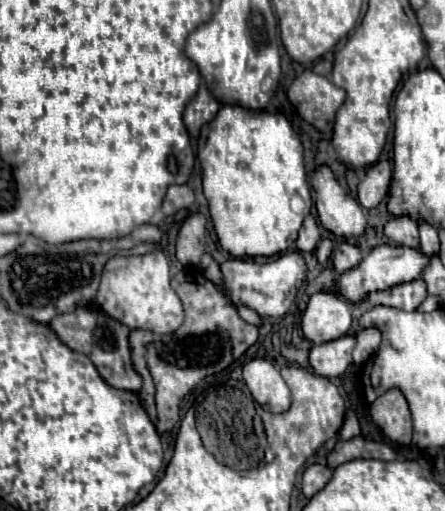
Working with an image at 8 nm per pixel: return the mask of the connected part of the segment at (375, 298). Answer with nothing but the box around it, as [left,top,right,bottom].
[368,279,428,311]

